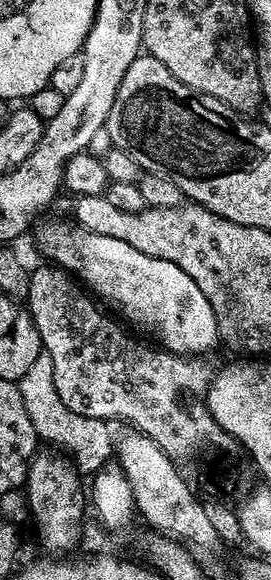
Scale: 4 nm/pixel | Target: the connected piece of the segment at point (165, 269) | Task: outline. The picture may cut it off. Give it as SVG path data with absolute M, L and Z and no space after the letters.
M53 220L39 228L36 229L37 248L49 259L46 261L76 277L102 305L110 304L105 306L130 329L146 332L141 334L177 356L200 357L213 343L218 343L217 319L211 302L207 302L203 290L175 262L151 258L135 250L135 246L119 242L119 238L95 234L76 222Z

